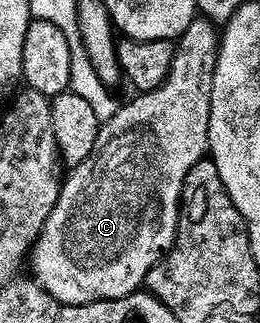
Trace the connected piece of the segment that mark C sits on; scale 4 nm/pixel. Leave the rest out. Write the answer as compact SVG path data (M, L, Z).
M194 17L191 25L187 25L187 29L183 29L183 33L178 35L175 40L171 69L167 73L163 85L159 85L150 91L134 94L135 97L130 103L122 102L117 108L115 117L111 117L107 122L101 124L101 128L97 134L97 140L88 157L81 163L76 164L70 170L73 171L70 175L68 172L64 176L59 197L47 217L47 221L43 225L37 242L33 244L33 250L31 252L31 267L33 263L33 271L31 271L32 278L37 280L37 283L44 291L51 293L51 297L55 297L58 303L62 305L90 303L91 301L99 301L100 299L118 299L124 295L129 295L132 291L138 290L144 284L149 270L173 247L173 242L177 236L177 218L181 212L181 194L183 193L185 178L187 177L187 173L191 173L191 169L200 159L206 158L209 150L211 85L213 84L213 74L217 68L217 51L220 48L221 36L219 34L218 24L212 23L210 19L204 17Z

